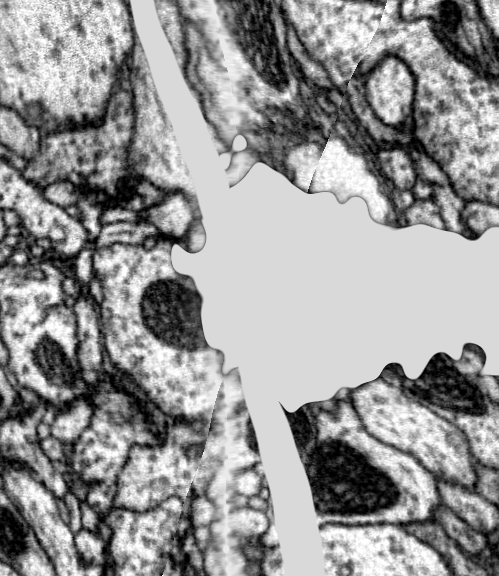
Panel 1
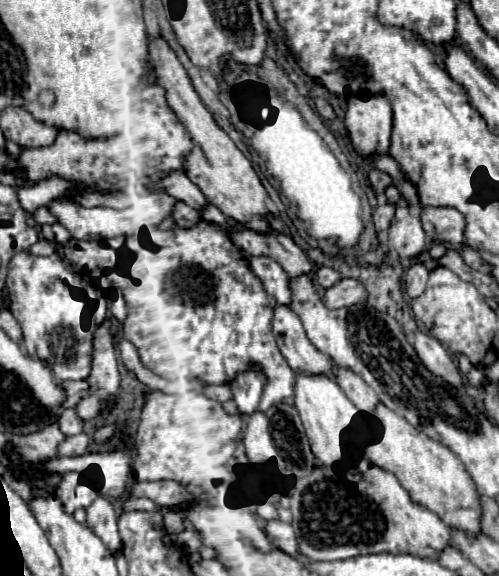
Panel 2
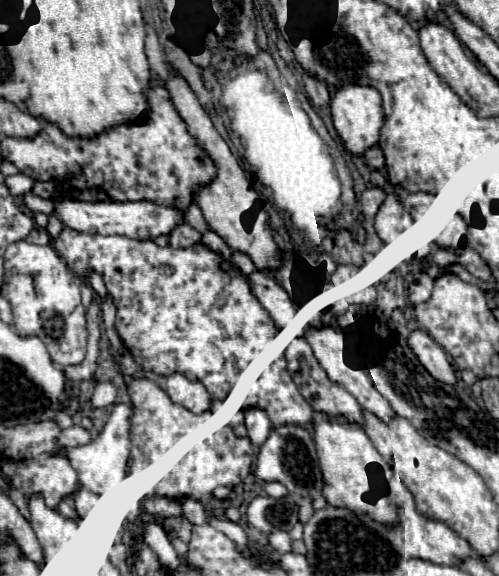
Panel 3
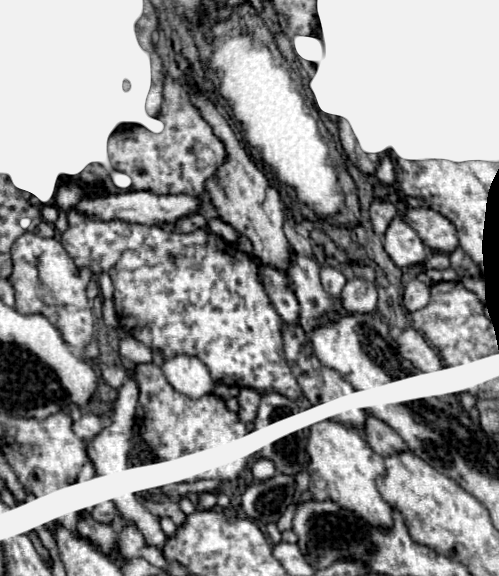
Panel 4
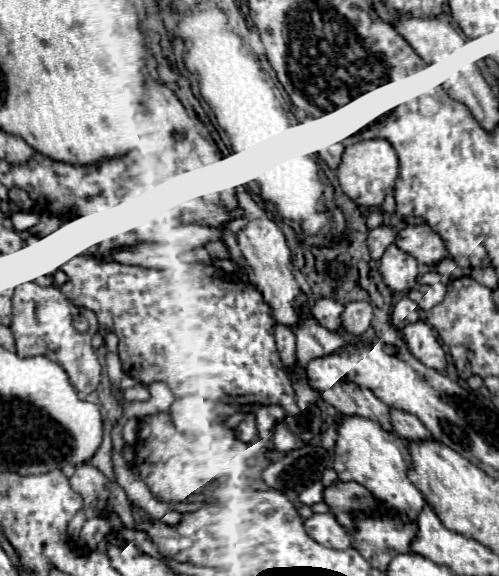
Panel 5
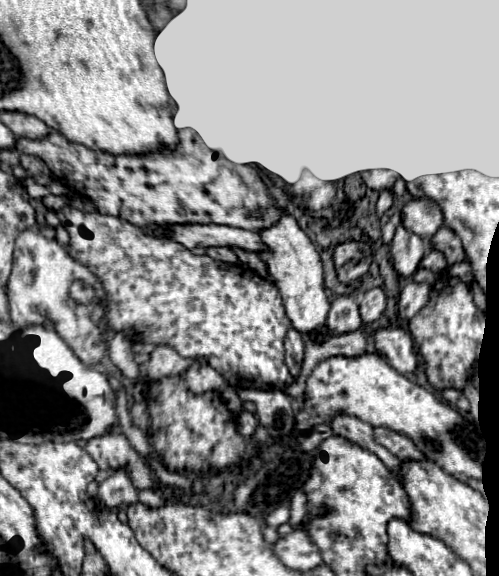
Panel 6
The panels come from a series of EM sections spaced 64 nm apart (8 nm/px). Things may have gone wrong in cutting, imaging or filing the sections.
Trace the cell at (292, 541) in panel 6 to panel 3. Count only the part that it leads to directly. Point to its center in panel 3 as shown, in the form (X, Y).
(296, 565)

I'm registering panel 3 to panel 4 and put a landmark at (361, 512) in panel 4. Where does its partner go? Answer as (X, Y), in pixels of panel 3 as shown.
(375, 525)

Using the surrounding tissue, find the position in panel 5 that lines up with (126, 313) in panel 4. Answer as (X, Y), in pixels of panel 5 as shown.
(132, 356)

